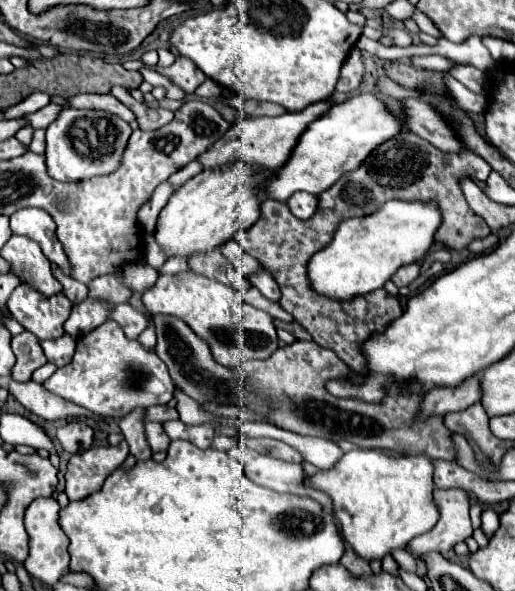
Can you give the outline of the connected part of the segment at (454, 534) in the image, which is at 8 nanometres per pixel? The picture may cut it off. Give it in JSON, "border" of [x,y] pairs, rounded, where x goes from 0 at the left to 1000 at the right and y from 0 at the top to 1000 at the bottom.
{"border":[[[843,829],[843,846],[854,856],[854,880],[847,890],[816,907],[808,907],[792,924],[808,937],[854,934],[866,937],[885,917],[897,917],[917,907],[917,883],[909,873],[913,839],[905,829]]]}

